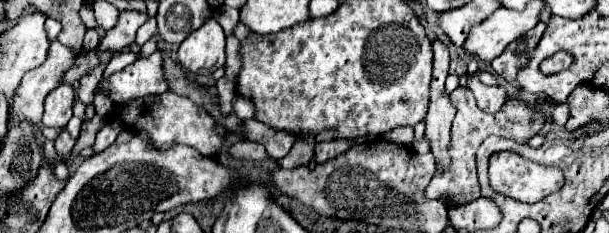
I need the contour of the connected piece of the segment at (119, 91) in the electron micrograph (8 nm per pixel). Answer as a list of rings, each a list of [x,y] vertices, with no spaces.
[[[152,53],[148,59],[138,59],[126,69],[112,73],[108,79],[102,79],[98,89],[102,89],[118,105],[120,101],[128,101],[132,97],[166,93],[168,81],[162,61],[164,59],[160,53]]]

